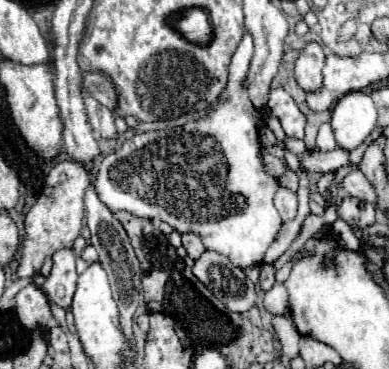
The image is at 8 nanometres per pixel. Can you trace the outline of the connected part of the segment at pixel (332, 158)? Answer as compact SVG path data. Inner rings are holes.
M337 147L329 153L303 153L301 155L301 169L307 169L309 173L319 173L319 175L325 175L325 173L333 173L333 171L339 171L341 167L347 167L351 161L349 161L349 151Z

